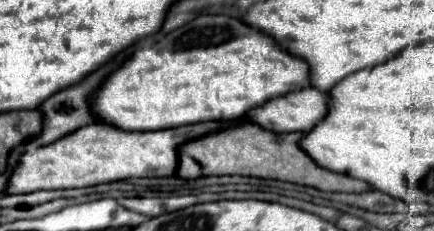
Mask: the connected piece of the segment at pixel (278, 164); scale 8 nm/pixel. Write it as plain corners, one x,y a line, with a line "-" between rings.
255,123
237,125
181,145
177,175
183,179
195,179
201,175
249,175
249,177
311,185
321,191
347,191
347,193
363,193
373,189
365,181
359,181
345,173
335,173
317,165
299,145
303,137
305,137
303,133
275,135
273,131
267,131

